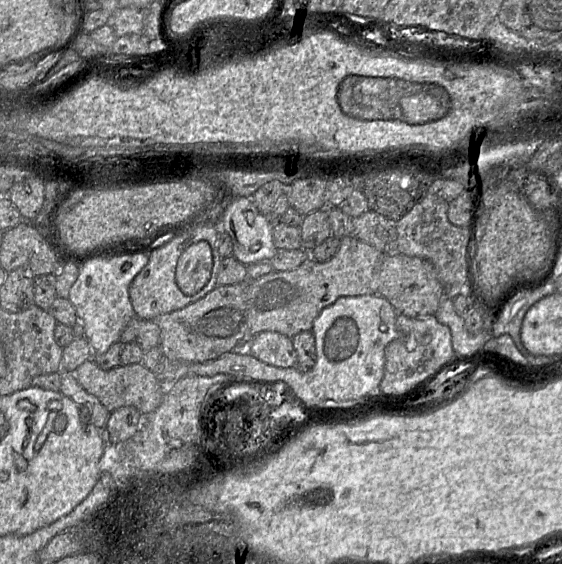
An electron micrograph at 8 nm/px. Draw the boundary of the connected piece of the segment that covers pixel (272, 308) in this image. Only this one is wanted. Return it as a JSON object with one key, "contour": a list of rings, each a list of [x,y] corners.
{"contour":[[[355,236],[340,240],[338,251],[326,262],[309,258],[293,270],[272,271],[255,280],[247,278],[245,300],[249,337],[273,331],[292,338],[300,332],[311,331],[319,313],[338,298],[377,294],[383,254]]]}

